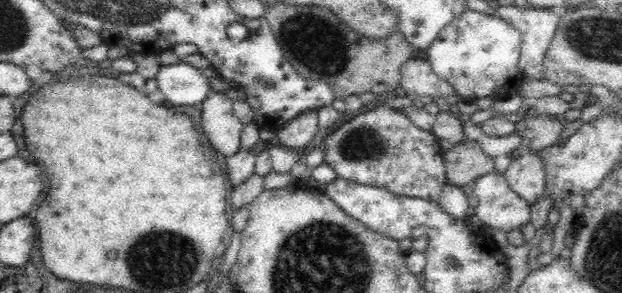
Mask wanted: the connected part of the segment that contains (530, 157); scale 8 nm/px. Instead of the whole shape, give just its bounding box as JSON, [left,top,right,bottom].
[504,152,545,203]

